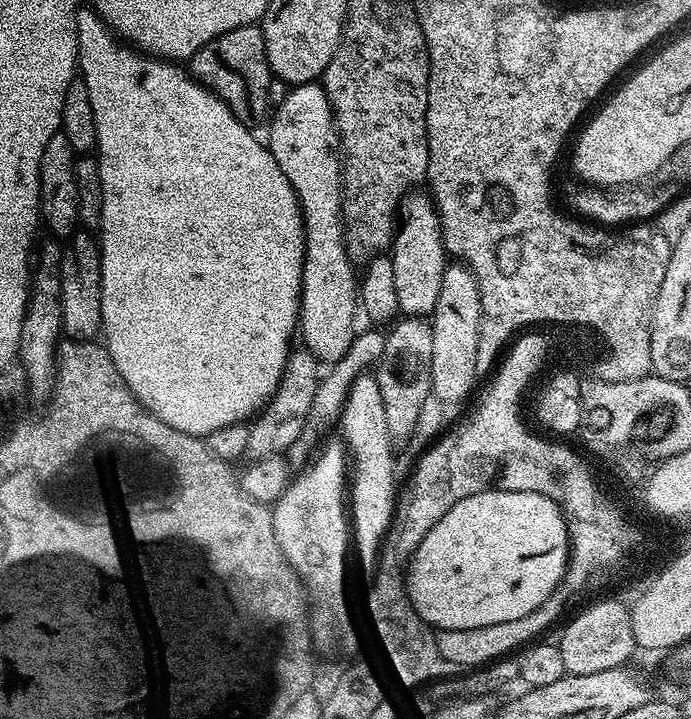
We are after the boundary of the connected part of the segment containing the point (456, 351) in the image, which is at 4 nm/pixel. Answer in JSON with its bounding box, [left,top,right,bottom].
[430,262,480,404]

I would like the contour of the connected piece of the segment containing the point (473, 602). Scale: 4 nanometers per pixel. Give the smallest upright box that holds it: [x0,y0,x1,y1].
[406,488,569,630]

